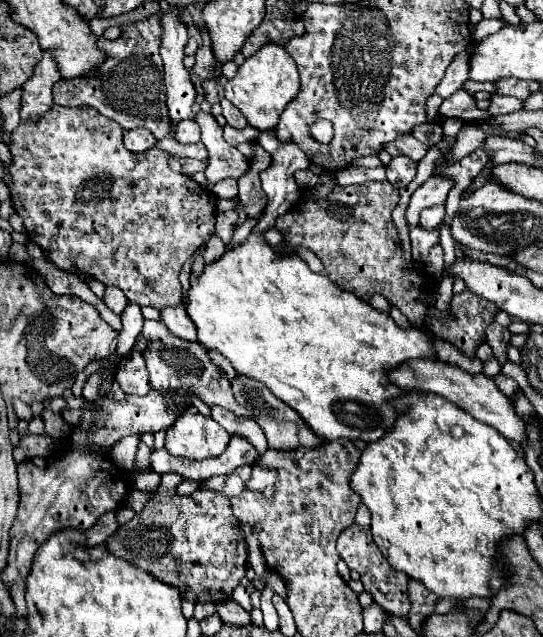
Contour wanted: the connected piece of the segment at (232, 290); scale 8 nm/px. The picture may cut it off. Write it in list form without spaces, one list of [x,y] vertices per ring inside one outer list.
[[[260,132],[258,142],[272,154],[270,168],[260,172],[268,204],[260,222],[244,242],[226,250],[218,260],[204,264],[200,276],[190,274],[186,312],[198,330],[198,342],[206,350],[218,350],[230,360],[238,374],[268,386],[282,402],[298,410],[314,432],[326,440],[360,438],[364,442],[374,442],[394,424],[396,410],[390,406],[390,400],[396,400],[396,394],[402,394],[402,390],[388,380],[386,370],[410,358],[430,358],[434,356],[434,350],[422,330],[398,328],[386,312],[374,310],[368,302],[338,288],[338,284],[330,282],[326,276],[314,274],[296,254],[284,254],[266,242],[264,232],[274,228],[276,218],[286,214],[298,202],[300,190],[292,172],[308,168],[308,160],[294,144],[278,144],[278,138],[272,132]]]

